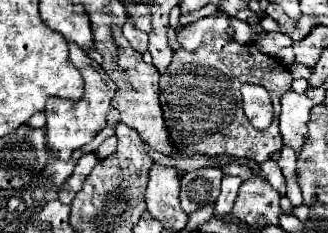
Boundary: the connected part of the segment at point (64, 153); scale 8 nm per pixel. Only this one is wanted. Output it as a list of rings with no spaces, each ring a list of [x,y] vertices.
[[[70,43],[70,59],[72,65],[82,73],[84,77],[84,97],[72,105],[70,101],[64,99],[56,99],[52,97],[46,103],[46,137],[48,137],[48,147],[54,151],[56,159],[60,161],[72,161],[72,153],[80,147],[84,147],[86,143],[90,143],[96,133],[100,133],[106,127],[106,115],[110,111],[110,99],[114,97],[116,85],[114,81],[104,73],[104,69],[88,57],[88,53],[84,53],[82,49],[78,49],[74,43]]]

